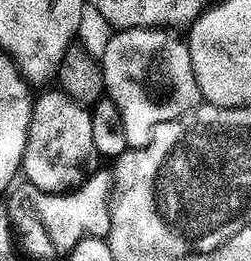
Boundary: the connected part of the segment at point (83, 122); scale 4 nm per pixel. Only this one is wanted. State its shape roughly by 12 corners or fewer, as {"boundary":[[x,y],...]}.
{"boundary":[[59,88],[32,103],[23,177],[66,194],[97,169],[91,109]]}

